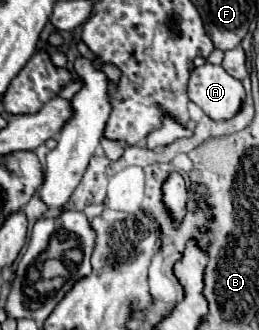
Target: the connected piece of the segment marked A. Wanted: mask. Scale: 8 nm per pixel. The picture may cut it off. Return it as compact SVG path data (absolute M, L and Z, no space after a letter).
M204 63L190 71L188 97L214 121L232 119L240 111L242 95L242 83L220 65Z

